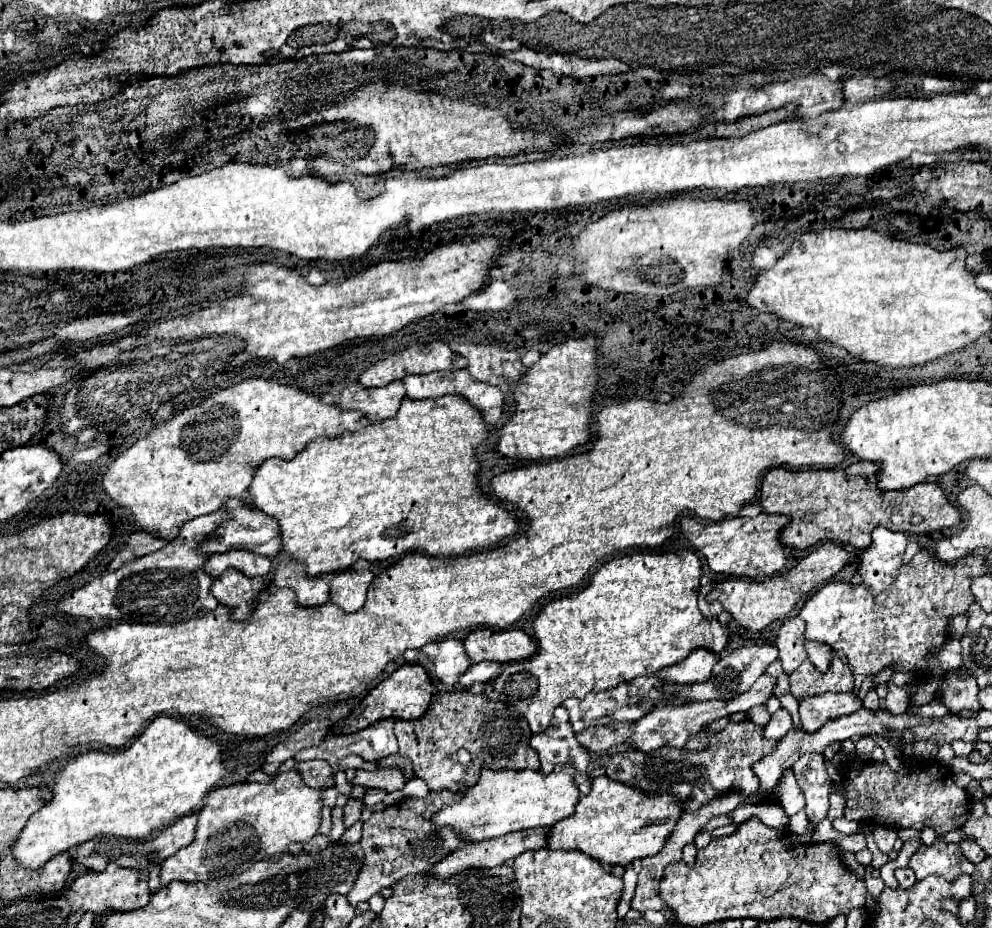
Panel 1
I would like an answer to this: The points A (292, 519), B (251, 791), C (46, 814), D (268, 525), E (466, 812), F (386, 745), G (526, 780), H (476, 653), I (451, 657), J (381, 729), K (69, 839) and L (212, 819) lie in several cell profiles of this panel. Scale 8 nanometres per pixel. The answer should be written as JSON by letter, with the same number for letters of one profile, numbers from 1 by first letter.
{"A":1,"B":2,"C":3,"D":4,"E":5,"F":6,"G":5,"H":7,"I":8,"J":6,"K":3,"L":2}

